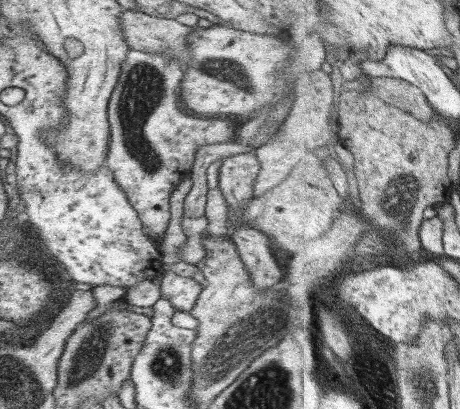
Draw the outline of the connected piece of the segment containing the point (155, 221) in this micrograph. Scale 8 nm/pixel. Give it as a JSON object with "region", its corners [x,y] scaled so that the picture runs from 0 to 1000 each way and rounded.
{"region":[[[285,120],[274,134],[257,205],[243,222],[235,254],[241,340],[228,406],[248,421],[252,450],[270,465],[270,477],[278,479],[278,494],[307,531],[313,562],[330,577],[330,587],[339,587],[343,599],[352,597],[370,540],[374,467],[383,462],[407,418],[417,413],[430,359],[507,345],[517,311],[517,303],[493,284],[443,289],[400,269],[398,252],[391,249],[398,178],[396,159],[383,144],[370,144],[348,130],[313,130],[313,125]]]}

